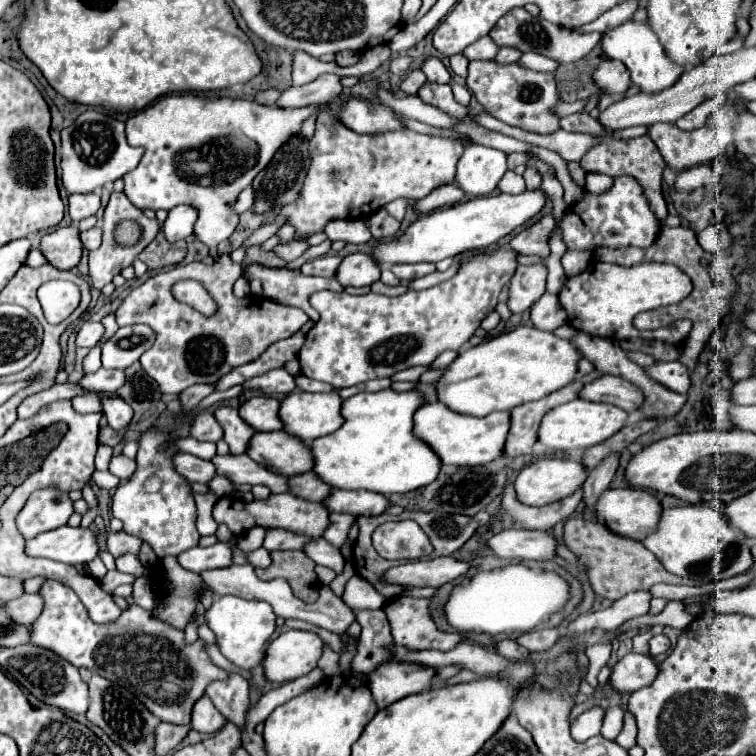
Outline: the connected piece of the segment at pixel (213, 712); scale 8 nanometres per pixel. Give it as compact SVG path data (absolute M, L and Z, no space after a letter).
M202 696L196 702L196 708L192 712L192 728L204 734L216 734L220 732L224 726L228 724L228 720L216 710L216 706L212 704L212 700L208 696Z

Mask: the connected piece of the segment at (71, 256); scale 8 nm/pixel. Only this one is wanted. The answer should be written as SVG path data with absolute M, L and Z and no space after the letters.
M78 226L56 228L40 242L40 250L46 260L58 270L72 270L82 256L82 240Z

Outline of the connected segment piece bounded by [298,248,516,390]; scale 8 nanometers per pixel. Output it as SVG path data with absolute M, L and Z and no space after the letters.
M498 248L492 254L478 254L466 258L460 266L460 272L428 290L408 290L402 296L388 298L380 294L364 294L352 296L346 292L316 292L312 294L312 306L320 312L320 320L306 334L304 346L300 348L298 360L304 376L312 380L322 380L332 384L336 390L348 388L360 382L368 382L374 378L388 378L400 370L432 364L444 350L460 350L470 336L478 330L480 322L488 312L494 310L502 290L508 286L512 274L516 270L516 252L508 248Z

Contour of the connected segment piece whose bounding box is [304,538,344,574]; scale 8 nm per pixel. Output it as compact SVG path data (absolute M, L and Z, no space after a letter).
M324 538L320 540L312 540L310 544L304 546L304 552L316 562L316 564L322 564L322 566L328 566L332 568L336 574L342 572L344 568L344 558L340 554L338 548L334 548L330 542L326 542Z

